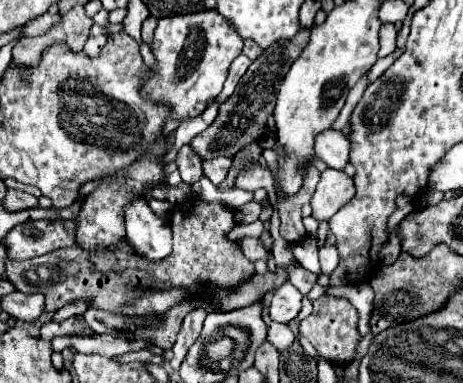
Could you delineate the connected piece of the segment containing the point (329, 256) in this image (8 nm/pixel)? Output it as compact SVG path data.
M335 246L319 248L319 262L321 262L321 274L331 274L339 264L337 248Z

